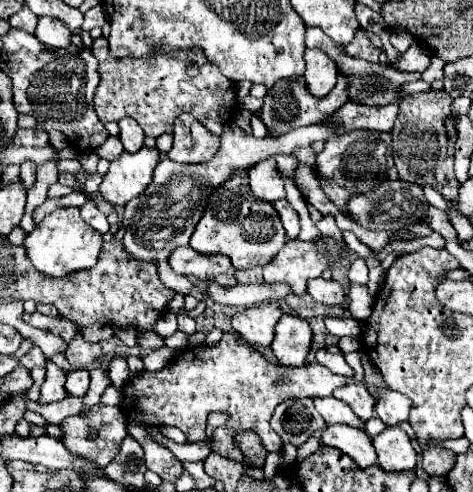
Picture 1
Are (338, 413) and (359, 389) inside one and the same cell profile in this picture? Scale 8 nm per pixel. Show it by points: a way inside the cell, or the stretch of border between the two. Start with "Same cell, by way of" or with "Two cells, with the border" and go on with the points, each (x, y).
Two cells, with the border (333, 395), (334, 398), (348, 404), (354, 411), (354, 414), (365, 423)

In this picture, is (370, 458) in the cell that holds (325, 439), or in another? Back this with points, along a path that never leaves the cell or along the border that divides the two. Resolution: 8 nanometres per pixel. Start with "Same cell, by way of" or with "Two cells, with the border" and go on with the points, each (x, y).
Same cell, by way of (352, 450)

